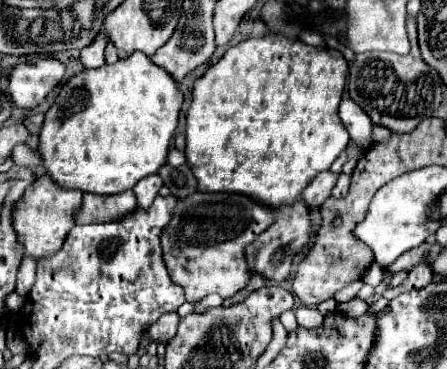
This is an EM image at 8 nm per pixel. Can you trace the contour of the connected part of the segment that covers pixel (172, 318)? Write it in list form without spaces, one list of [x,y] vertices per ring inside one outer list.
[[[165,313],[165,315],[161,315],[161,319],[147,331],[149,341],[155,341],[155,343],[167,343],[167,341],[171,341],[175,337],[177,323],[179,323],[177,313]]]

